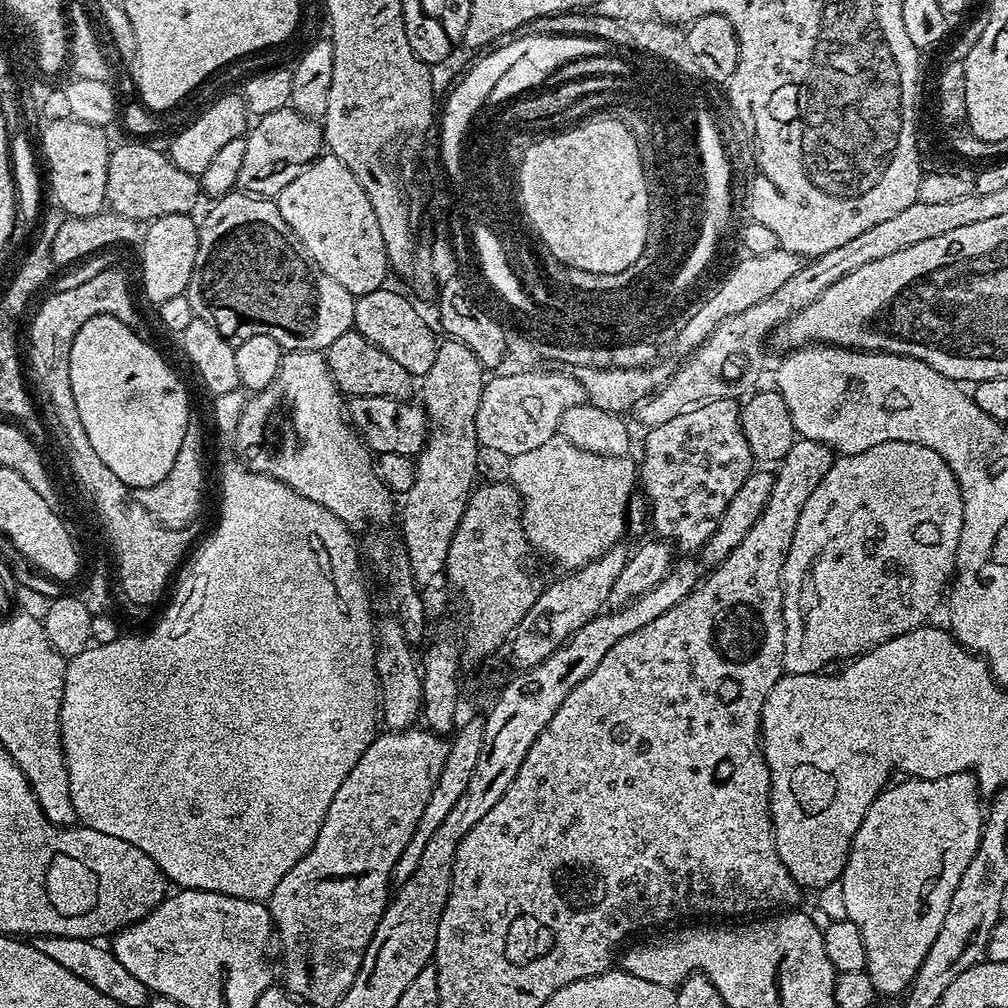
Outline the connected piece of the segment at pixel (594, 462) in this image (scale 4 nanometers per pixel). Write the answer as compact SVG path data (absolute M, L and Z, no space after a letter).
M553 438L550 442L546 442L542 446L537 446L535 450L530 450L530 454L518 454L511 457L507 461L508 476L516 493L520 496L520 520L524 523L524 533L528 539L529 545L533 549L536 548L548 560L553 560L556 564L561 564L561 569L571 570L573 568L581 568L590 562L594 562L601 554L608 552L614 546L621 543L620 540L626 533L626 525L628 523L628 503L632 501L632 497L638 488L638 464L631 455L627 456L603 456L602 454L594 454L582 450L578 446L571 444L569 440L563 438Z

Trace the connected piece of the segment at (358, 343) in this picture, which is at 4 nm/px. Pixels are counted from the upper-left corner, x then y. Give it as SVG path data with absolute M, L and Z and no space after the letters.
M353 330L342 334L342 338L337 338L326 350L326 359L332 381L345 397L377 396L407 400L413 395L411 392L414 377L400 363L394 362L390 354L378 350L374 342L362 338L362 334L358 331Z

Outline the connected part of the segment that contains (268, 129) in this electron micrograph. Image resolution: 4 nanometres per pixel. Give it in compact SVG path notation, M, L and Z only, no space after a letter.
M289 106L259 117L246 133L246 154L242 154L242 170L238 170L238 185L253 196L275 198L300 169L311 164L322 152L322 128L315 119L304 116Z

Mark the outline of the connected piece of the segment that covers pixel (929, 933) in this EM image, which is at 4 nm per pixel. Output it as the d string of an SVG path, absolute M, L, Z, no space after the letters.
M959 772L958 774L950 774L946 778L930 778L929 780L917 780L915 778L904 778L901 779L901 784L893 783L891 786L884 789L883 792L878 794L878 798L874 798L874 802L870 806L870 810L866 810L866 818L862 818L862 826L858 826L858 834L854 834L854 842L852 843L851 850L848 851L848 864L844 868L844 874L840 877L839 883L842 886L842 895L846 902L846 914L848 919L854 922L854 926L860 928L862 934L862 946L866 946L866 971L868 977L872 979L872 987L876 989L877 993L881 997L883 996L896 996L899 997L901 994L908 992L909 985L918 974L919 967L922 966L923 959L926 958L927 951L930 950L934 944L935 938L938 936L938 932L942 929L942 922L945 921L946 910L950 907L950 900L954 895L954 890L958 887L958 882L962 879L962 874L966 873L966 866L970 865L971 859L974 858L975 852L978 850L980 835L983 832L985 813L982 811L982 804L980 808L980 800L982 801L982 793L976 777L971 772Z

